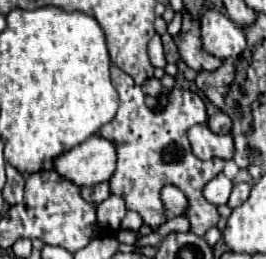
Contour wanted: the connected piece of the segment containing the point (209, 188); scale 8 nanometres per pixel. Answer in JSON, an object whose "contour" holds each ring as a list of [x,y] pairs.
{"contour":[[[219,172],[213,180],[207,182],[207,186],[203,188],[203,196],[211,204],[219,206],[219,204],[227,204],[229,196],[231,196],[231,190],[233,190],[233,180],[229,180],[223,172]]]}

